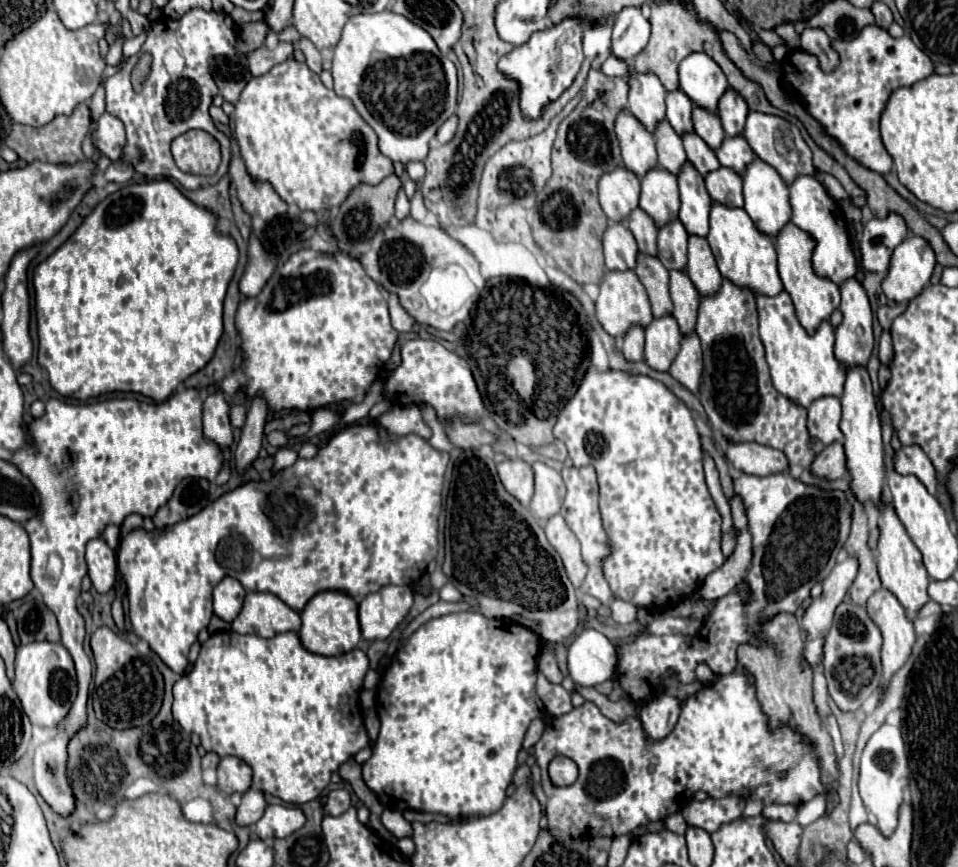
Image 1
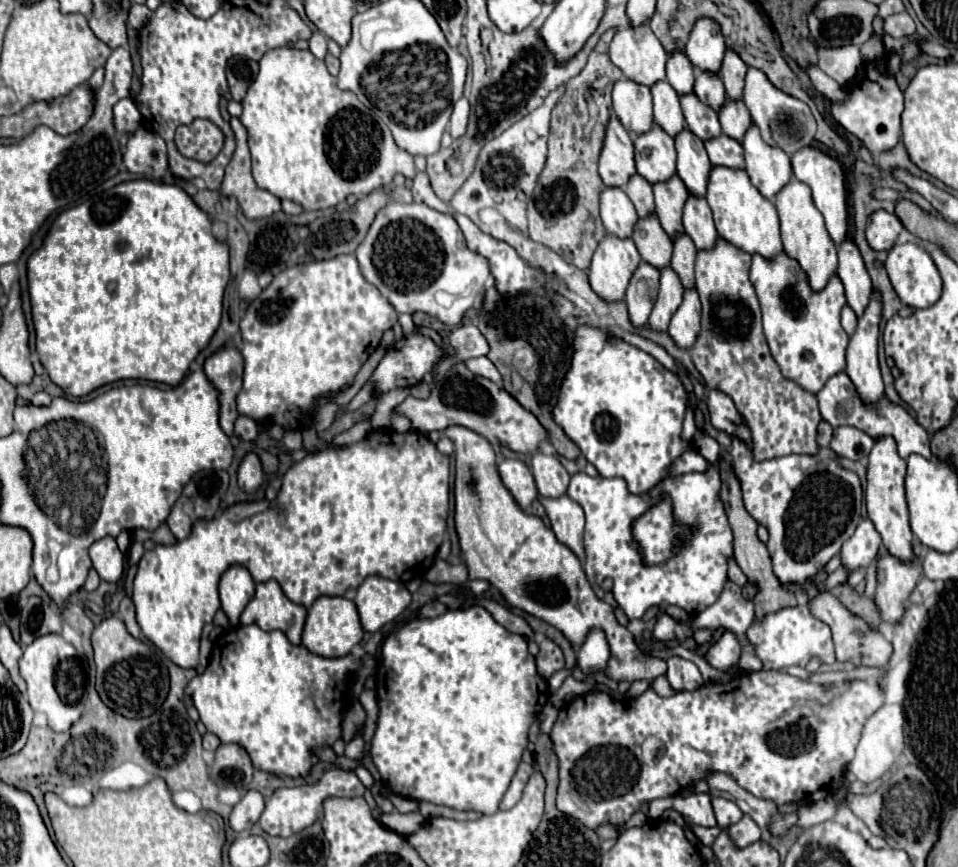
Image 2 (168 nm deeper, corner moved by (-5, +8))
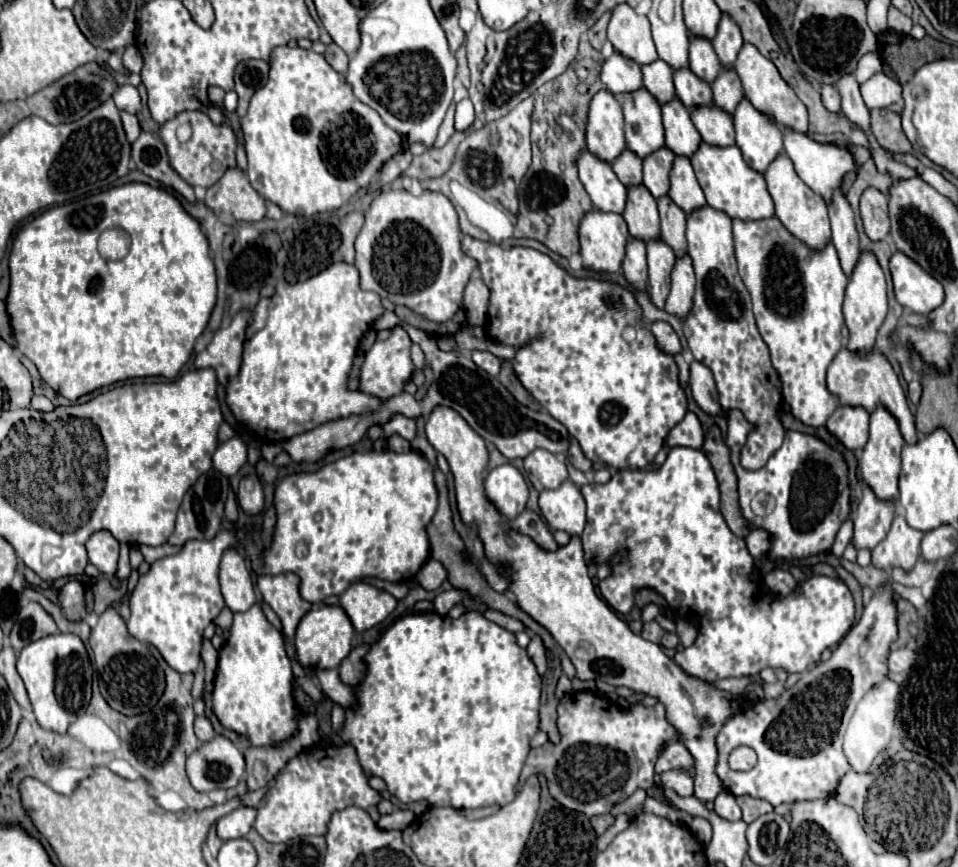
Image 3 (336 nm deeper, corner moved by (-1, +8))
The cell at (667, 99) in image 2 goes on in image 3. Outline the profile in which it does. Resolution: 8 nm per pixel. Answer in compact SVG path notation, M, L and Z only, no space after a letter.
M658 58L652 64L644 64L642 76L644 76L644 88L648 88L648 92L654 94L660 104L674 98L672 68L668 64L664 64L664 60Z

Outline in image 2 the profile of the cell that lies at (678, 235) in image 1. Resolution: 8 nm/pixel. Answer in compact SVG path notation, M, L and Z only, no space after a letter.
M674 176L668 182L654 184L654 200L656 200L656 216L664 232L670 236L670 240L680 238L684 234L682 226L684 200L688 200L688 190L684 182L678 176Z

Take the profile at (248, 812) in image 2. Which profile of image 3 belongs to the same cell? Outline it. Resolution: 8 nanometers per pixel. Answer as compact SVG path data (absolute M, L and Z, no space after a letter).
M240 806L216 822L216 834L224 842L234 840L234 838L244 838L248 830L252 828L254 820L256 820L256 810Z

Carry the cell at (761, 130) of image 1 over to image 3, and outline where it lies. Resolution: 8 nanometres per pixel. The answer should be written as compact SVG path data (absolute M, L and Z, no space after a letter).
M744 44L738 52L738 58L734 62L734 70L738 72L742 86L744 86L744 94L746 98L760 110L770 114L778 124L790 126L794 130L806 132L808 130L808 112L806 106L800 102L800 98L794 94L794 90L782 80L778 68L772 64L772 60L768 60L766 56L760 54L760 50L754 44Z

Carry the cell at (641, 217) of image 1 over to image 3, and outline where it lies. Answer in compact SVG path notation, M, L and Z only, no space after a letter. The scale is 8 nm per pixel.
M628 148L612 162L612 168L624 186L642 184L642 160L634 152L628 152Z

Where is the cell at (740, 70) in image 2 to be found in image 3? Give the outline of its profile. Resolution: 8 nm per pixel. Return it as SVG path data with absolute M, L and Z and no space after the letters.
M724 12L720 22L718 22L718 32L712 38L712 46L714 46L722 66L732 68L732 64L734 64L740 48L742 48L742 44L744 44L744 40L742 40L740 26L732 20L732 16L728 16Z

